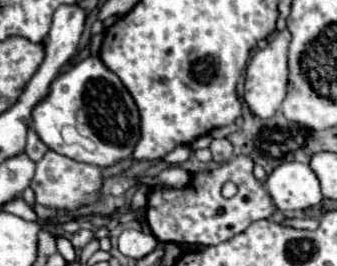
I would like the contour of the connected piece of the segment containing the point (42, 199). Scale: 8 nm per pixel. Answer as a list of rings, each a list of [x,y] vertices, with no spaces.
[[[49,150],[39,162],[37,170],[31,182],[31,188],[35,192],[35,200],[49,208],[63,208],[63,210],[75,210],[83,204],[91,204],[97,198],[97,190],[101,188],[101,172],[93,164],[75,162],[63,154],[57,154]]]

